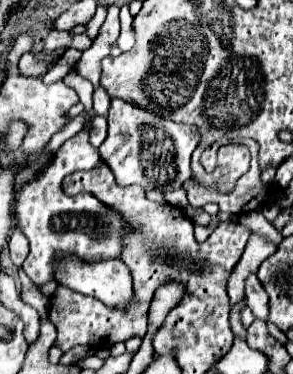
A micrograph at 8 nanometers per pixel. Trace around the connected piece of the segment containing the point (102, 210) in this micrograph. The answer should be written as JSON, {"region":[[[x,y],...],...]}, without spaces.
{"region":[[[88,127],[80,133],[76,133],[72,139],[68,139],[58,153],[54,155],[50,167],[40,175],[36,181],[24,187],[18,199],[18,221],[24,231],[24,235],[30,239],[30,253],[24,261],[26,275],[36,283],[42,285],[46,281],[52,281],[52,259],[60,251],[74,253],[84,261],[102,261],[102,259],[118,259],[122,245],[120,239],[128,227],[128,223],[118,215],[118,211],[104,207],[94,195],[80,193],[74,197],[68,197],[62,193],[62,179],[68,173],[68,167],[82,167],[84,165],[96,165],[100,163],[98,149],[90,145],[88,141]]]}

